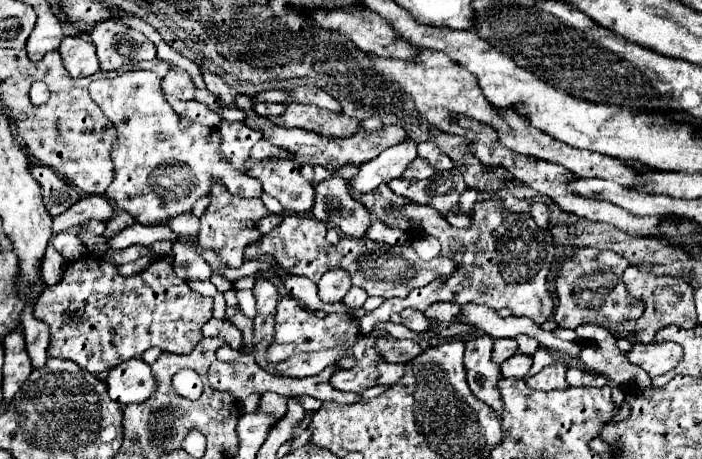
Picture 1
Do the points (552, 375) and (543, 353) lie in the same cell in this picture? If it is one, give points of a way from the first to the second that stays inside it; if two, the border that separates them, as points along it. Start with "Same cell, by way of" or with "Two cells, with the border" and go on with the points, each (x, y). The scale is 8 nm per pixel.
Two cells, with the border (525, 381), (536, 375), (536, 373), (540, 373), (544, 367), (555, 363), (557, 358)

